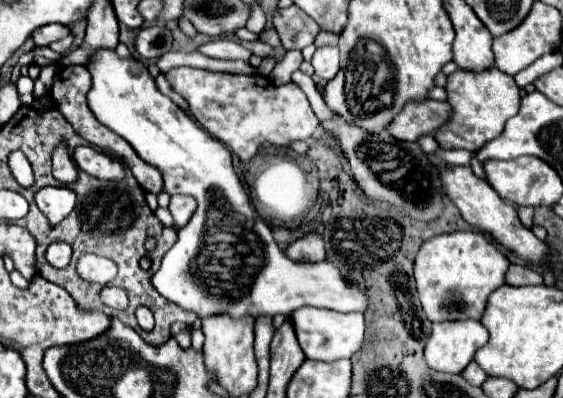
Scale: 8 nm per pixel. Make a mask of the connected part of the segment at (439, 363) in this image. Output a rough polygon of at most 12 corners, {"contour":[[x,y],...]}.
{"contour":[[473,319],[433,323],[425,361],[461,373],[487,339]]}

